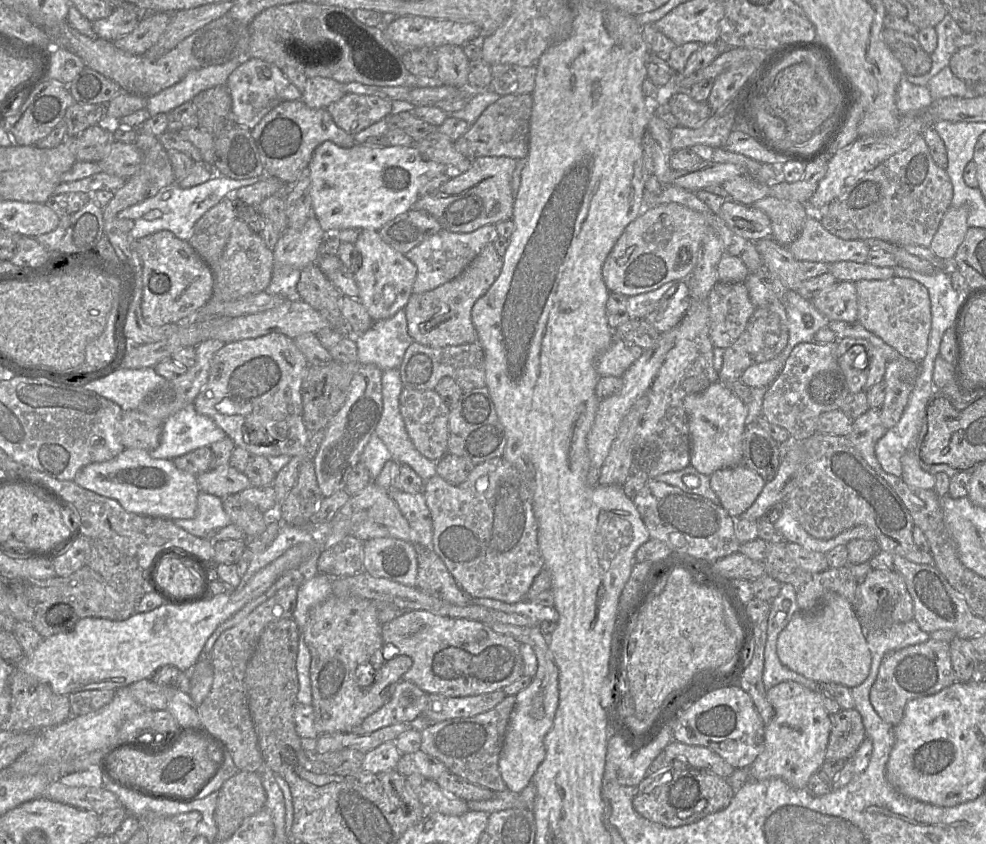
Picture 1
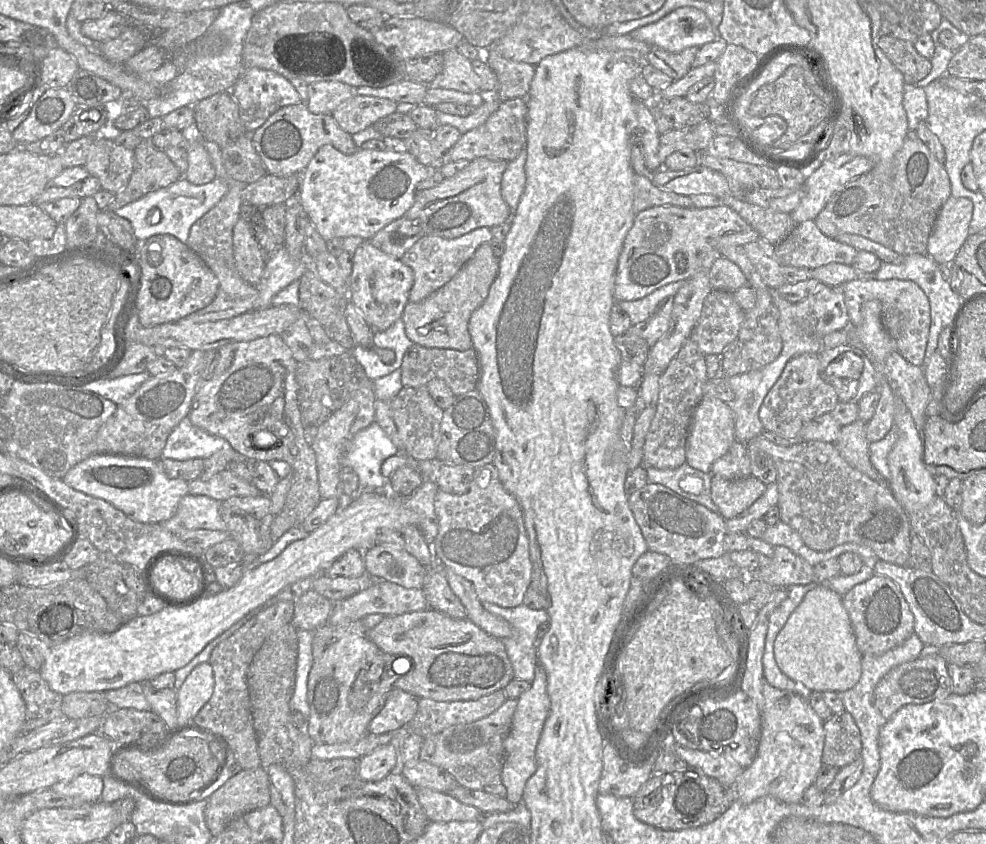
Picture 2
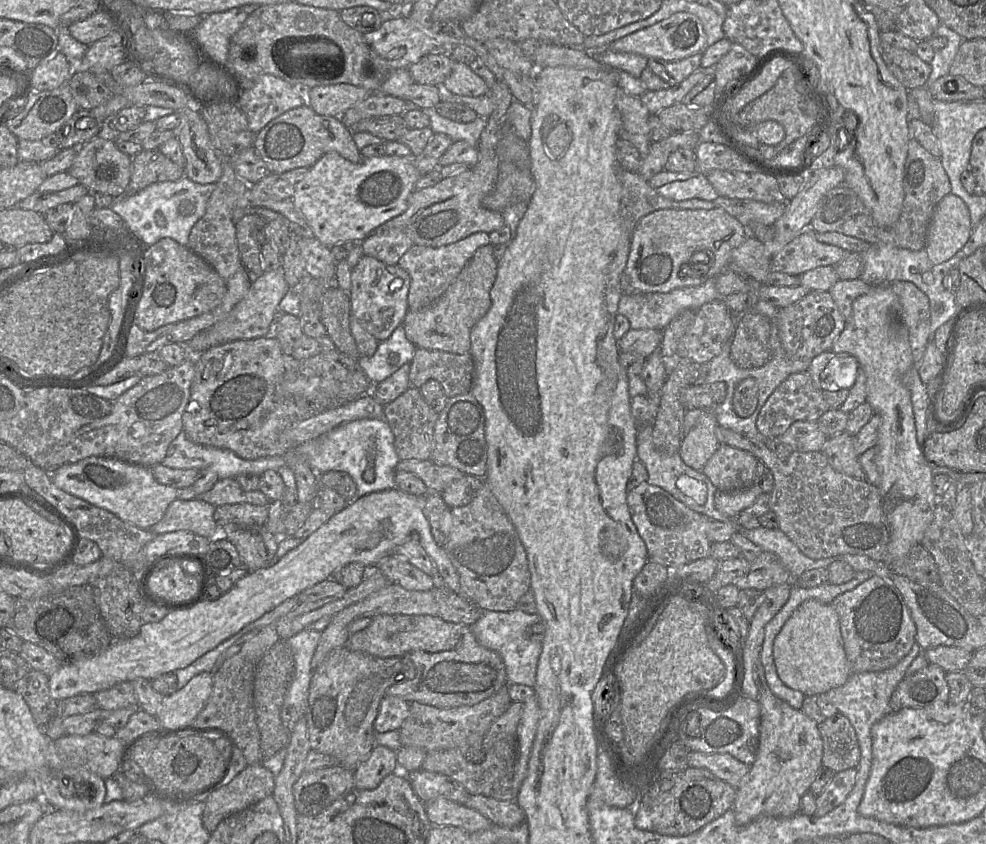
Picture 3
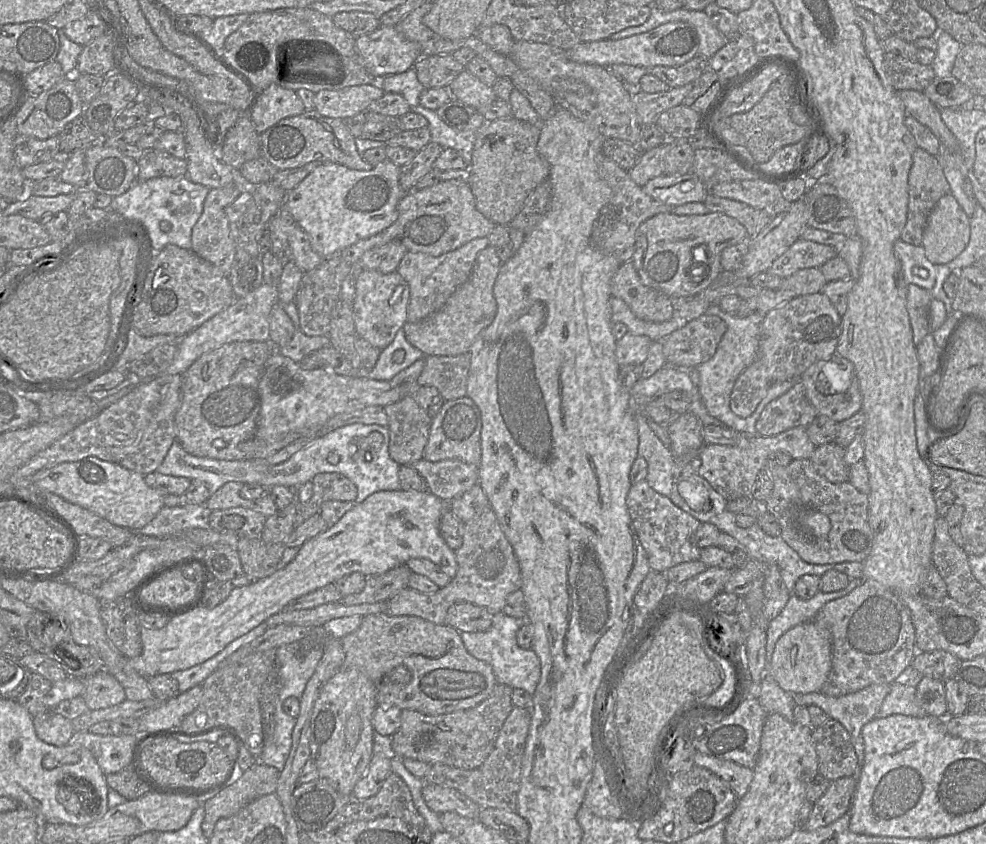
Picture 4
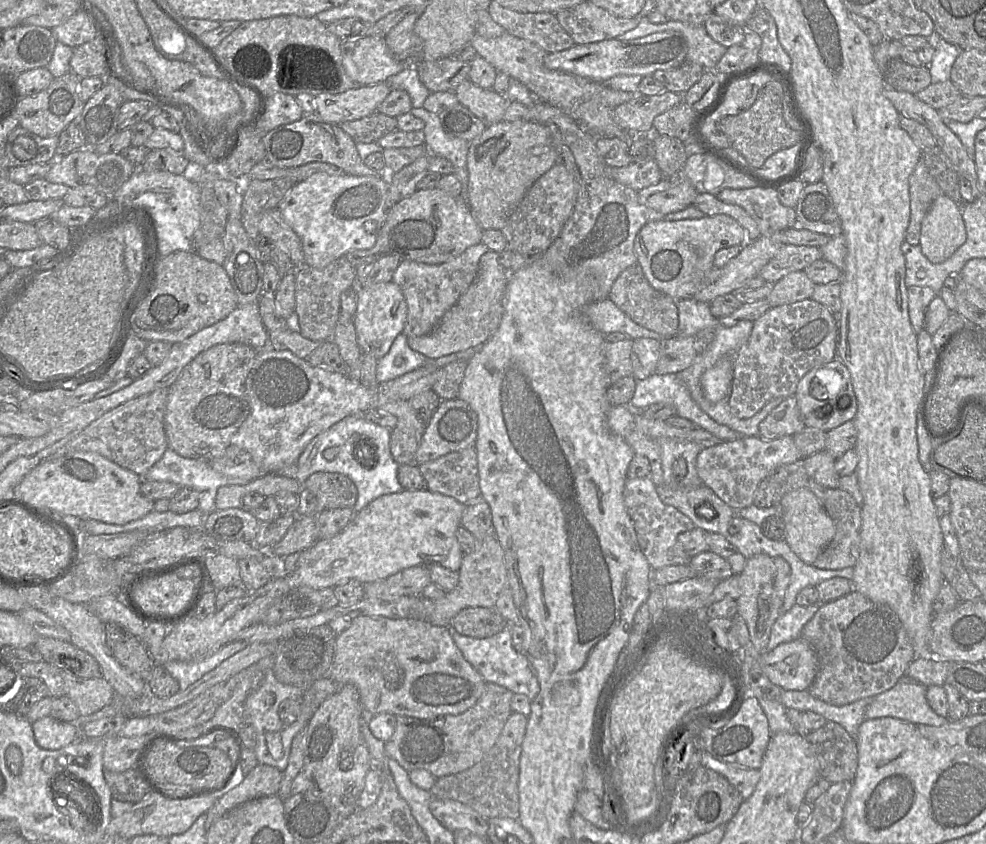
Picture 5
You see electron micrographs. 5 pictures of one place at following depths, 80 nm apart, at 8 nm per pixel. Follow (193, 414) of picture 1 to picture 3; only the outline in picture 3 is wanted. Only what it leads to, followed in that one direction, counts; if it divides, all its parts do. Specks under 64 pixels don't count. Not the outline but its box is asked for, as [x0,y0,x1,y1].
[161,430,288,479]

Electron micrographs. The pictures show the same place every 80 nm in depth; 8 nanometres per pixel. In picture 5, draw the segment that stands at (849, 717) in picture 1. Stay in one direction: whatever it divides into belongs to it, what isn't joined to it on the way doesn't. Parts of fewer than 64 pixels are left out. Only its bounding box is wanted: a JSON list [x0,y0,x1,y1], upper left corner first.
[805,723,858,784]

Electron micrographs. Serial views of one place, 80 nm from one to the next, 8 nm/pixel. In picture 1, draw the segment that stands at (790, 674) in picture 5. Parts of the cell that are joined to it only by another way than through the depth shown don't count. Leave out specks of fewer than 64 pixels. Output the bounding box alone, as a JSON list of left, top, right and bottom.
[776,592,872,688]

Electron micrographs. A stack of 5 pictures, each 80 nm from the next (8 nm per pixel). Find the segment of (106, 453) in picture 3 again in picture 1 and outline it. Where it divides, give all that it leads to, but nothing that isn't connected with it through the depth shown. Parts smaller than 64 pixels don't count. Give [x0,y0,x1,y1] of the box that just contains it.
[121,339,224,452]

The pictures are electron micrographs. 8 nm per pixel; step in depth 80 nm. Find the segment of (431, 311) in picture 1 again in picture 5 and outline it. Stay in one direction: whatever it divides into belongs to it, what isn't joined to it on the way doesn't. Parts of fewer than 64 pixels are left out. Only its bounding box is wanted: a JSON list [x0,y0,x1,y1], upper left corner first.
[407,249,508,359]

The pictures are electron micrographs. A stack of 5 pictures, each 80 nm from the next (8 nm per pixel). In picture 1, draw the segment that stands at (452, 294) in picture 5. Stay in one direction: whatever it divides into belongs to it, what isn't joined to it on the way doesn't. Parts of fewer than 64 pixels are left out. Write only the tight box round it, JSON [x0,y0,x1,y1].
[404,225,499,293]

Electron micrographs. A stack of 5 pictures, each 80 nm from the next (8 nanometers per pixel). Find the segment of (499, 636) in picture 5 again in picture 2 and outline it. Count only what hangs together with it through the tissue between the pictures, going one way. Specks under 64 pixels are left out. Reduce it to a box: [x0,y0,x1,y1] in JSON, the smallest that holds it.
[480,602,549,683]

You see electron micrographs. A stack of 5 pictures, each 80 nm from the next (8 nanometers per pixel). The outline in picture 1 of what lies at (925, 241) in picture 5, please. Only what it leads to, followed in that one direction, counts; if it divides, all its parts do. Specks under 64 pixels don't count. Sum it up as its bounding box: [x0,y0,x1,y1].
[929,205,969,261]

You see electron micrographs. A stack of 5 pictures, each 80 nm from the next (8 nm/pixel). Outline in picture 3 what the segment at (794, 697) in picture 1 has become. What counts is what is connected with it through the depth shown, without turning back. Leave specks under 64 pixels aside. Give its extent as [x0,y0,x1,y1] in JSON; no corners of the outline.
[733,659,823,826]

